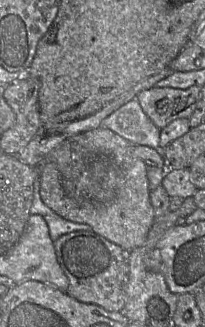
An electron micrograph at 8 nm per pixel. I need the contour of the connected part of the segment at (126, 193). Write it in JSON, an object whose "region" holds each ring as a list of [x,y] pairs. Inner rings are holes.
{"region":[[[95,128],[77,134],[67,140],[77,141],[91,152],[99,152],[107,156],[117,167],[117,189],[115,198],[105,204],[95,204],[88,201],[76,200],[65,192],[62,186],[60,172],[55,163],[44,161],[38,168],[40,178],[40,196],[51,210],[62,218],[87,224],[92,231],[106,240],[116,244],[126,251],[142,247],[148,232],[155,220],[150,201],[150,184],[147,178],[147,166],[132,155],[132,144],[113,131],[106,128]]]}

